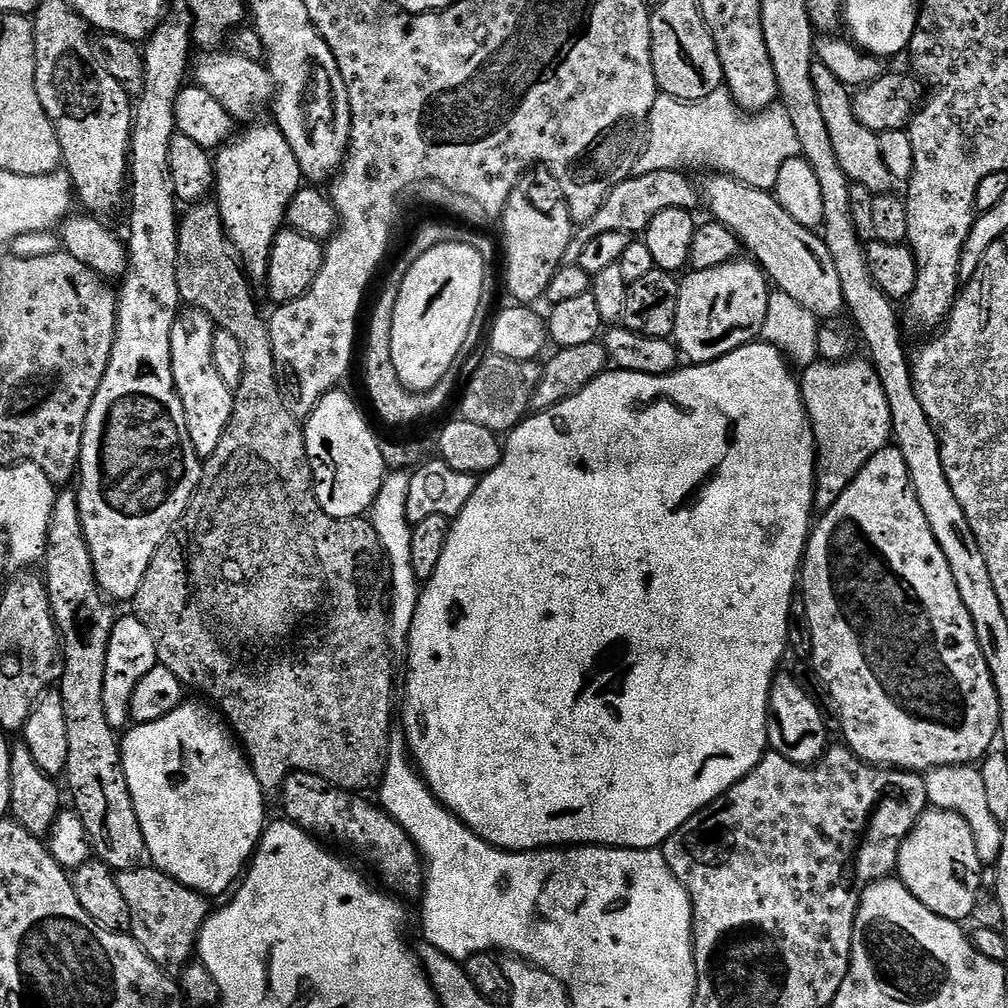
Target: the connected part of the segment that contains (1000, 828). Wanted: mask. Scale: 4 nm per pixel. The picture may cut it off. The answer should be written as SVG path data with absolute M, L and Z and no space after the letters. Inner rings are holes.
M955 764L934 768L924 776L924 785L932 808L941 808L966 818L966 824L970 826L970 834L974 834L974 846L978 846L978 858L981 865L995 865L996 859L1000 857L1002 842L1006 838L1006 832L1004 832L1006 828L1005 825L996 821L994 813L990 810L986 798L986 785L982 782L979 767L970 764Z

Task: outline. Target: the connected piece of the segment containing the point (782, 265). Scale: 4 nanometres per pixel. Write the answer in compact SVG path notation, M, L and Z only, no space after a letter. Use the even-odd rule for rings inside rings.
M708 174L704 180L704 188L702 184L702 200L705 205L708 203L708 208L712 211L711 219L719 224L724 224L737 237L745 253L753 252L753 254L748 254L754 257L755 263L764 269L770 277L771 283L779 291L790 294L790 298L794 298L794 302L806 306L806 310L813 312L817 318L836 316L839 312L845 311L842 282L838 279L834 258L830 258L830 250L826 250L823 235L819 231L802 226L802 222L794 222L794 218L790 218L790 214L786 214L786 210L782 210L782 206L776 201L775 195L771 191L744 185L734 177Z

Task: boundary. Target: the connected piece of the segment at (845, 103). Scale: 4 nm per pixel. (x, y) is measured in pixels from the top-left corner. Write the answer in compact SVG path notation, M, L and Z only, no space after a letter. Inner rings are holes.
M817 60L813 61L811 66L811 77L814 78L814 90L815 94L818 95L818 106L822 109L822 118L826 121L826 127L830 129L830 139L834 146L834 154L838 154L838 163L842 165L842 170L846 170L848 179L853 184L866 186L866 190L870 190L873 194L887 193L891 189L888 187L893 187L894 181L890 170L886 170L886 164L882 162L882 150L878 150L880 137L877 133L866 130L866 126L862 126L862 122L858 122L858 118L854 118L852 94L849 87L836 78L825 64Z

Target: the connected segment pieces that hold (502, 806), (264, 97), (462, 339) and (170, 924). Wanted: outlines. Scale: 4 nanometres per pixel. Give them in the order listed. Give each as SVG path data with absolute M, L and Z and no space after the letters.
M753 342L753 343L750 343L750 344L747 344L747 345L746 345L746 346L742 346L742 347L741 347L741 348L739 348L739 349L738 349L738 350L734 350L734 351L733 351L733 352L731 352L731 353L730 353L730 354L726 354L726 355L725 355L725 356L723 356L723 357L722 357L722 358L718 358L718 359L717 359L717 360L712 360L712 361L711 361L711 362L710 362L710 363L709 363L709 364L693 364L693 363L689 363L689 364L688 364L688 365L687 365L687 366L681 366L681 367L679 367L679 368L677 368L677 369L676 369L676 371L675 371L675 372L671 372L671 373L670 373L670 374L662 374L662 375L661 375L661 376L655 376L655 375L654 375L654 374L638 374L638 373L637 373L637 372L626 372L626 371L623 371L623 370L609 370L609 371L606 371L606 372L604 372L604 373L603 373L603 374L602 374L602 375L601 375L601 376L600 376L600 377L599 377L599 378L597 378L597 380L595 380L595 381L594 381L594 382L590 382L590 383L589 383L589 384L588 384L588 385L586 385L586 386L585 386L585 387L584 387L584 388L583 388L583 389L582 389L582 390L581 390L581 392L579 392L579 393L578 393L578 394L574 394L574 395L573 395L573 396L571 396L571 398L570 398L570 399L569 399L569 400L564 400L564 401L562 401L562 402L561 402L561 403L560 403L560 404L559 404L559 405L558 405L558 406L554 406L554 407L553 407L553 408L547 408L547 409L546 409L546 410L545 410L545 412L537 412L537 413L535 413L535 414L532 414L532 415L529 415L529 416L528 416L528 417L527 417L527 418L525 418L525 419L523 419L523 420L521 420L521 421L520 421L520 423L519 423L519 424L517 424L517 425L516 425L516 427L515 427L515 428L513 428L513 429L512 429L512 431L511 431L511 432L509 432L509 433L507 433L507 436L506 436L506 439L505 439L505 440L504 440L504 441L503 441L503 444L502 444L502 451L501 451L501 454L500 454L500 461L499 461L499 462L498 462L498 466L494 466L494 470L490 470L490 471L489 471L489 472L486 472L486 473L484 473L484 475L483 475L483 476L481 476L481 477L479 477L479 480L478 480L478 483L477 483L477 485L476 485L476 489L475 489L475 490L474 490L474 494L473 494L473 495L472 495L472 497L471 497L471 498L470 498L470 502L466 502L466 506L465 506L465 507L464 507L464 509L462 509L462 511L461 511L461 512L459 512L459 513L458 513L458 514L457 514L457 515L456 515L456 516L455 516L455 517L454 517L454 519L453 519L453 520L452 520L452 529L451 529L451 530L450 530L450 538L446 538L446 550L445 550L445 551L444 551L444 553L442 553L442 559L441 559L441 560L440 560L440 561L439 561L439 562L438 562L438 570L434 570L434 574L433 574L433 575L432 575L432 576L431 576L431 577L430 577L430 579L428 579L428 580L427 580L427 582L426 582L426 583L425 583L425 584L424 584L424 585L423 585L423 587L421 587L421 589L420 589L420 597L419 597L419 598L418 598L418 606L417 606L417 607L416 607L416 609L415 609L415 610L414 610L414 622L413 622L413 623L412 623L412 625L411 625L411 626L410 626L410 634L409 634L409 635L408 635L408 639L407 639L407 641L406 641L406 647L408 647L408 677L406 677L406 678L405 678L405 680L404 680L404 705L402 705L402 706L401 706L401 708L400 708L400 705L399 705L399 708L398 708L398 720L399 720L399 723L400 723L400 720L401 720L401 722L402 722L402 723L404 723L404 733L402 733L402 736L403 736L403 739L404 739L404 740L405 740L405 741L406 741L406 747L407 747L407 749L408 749L408 751L409 751L409 753L410 753L410 755L411 755L411 757L412 757L412 759L413 759L413 761L414 761L414 763L415 763L415 765L416 765L416 767L417 767L417 769L418 769L418 771L419 771L419 773L420 773L420 775L421 775L421 776L423 776L423 778L424 778L424 780L425 780L425 782L426 782L426 783L428 783L428 789L429 789L429 790L430 790L430 791L431 791L431 792L433 792L433 794L434 794L434 795L436 795L436 797L437 797L437 798L438 798L438 802L439 802L439 803L440 803L440 804L441 804L441 805L442 805L442 806L446 806L446 807L447 807L447 808L448 808L448 810L449 810L449 812L453 812L453 814L454 814L454 815L456 815L456 816L457 816L457 817L458 817L458 818L459 818L459 819L460 819L460 821L461 821L461 822L463 822L463 823L464 823L464 825L466 825L466 826L467 826L467 827L468 827L468 829L470 829L470 830L471 830L471 831L472 831L472 832L473 832L473 833L474 833L474 834L478 834L478 835L479 835L479 836L481 836L481 837L482 837L482 839L483 839L483 840L484 840L484 841L486 841L486 843L488 843L488 844L491 844L491 845L492 845L492 847L494 847L494 848L502 848L502 849L504 849L504 851L505 851L505 852L534 852L534 851L537 851L537 850L543 850L543 849L545 849L545 848L559 848L559 847L561 847L561 846L603 846L603 847L606 847L606 848L650 848L650 849L653 849L653 850L656 850L656 849L659 849L659 848L660 848L660 847L661 847L661 845L663 845L663 843L664 843L664 841L665 841L665 840L668 840L668 839L669 839L669 838L670 838L670 834L674 834L674 833L675 833L675 832L677 832L677 831L678 831L678 829L679 829L679 828L681 828L681 826L683 826L683 825L684 825L684 824L685 824L685 823L686 823L686 821L687 821L687 820L688 820L688 819L689 819L689 818L691 818L691 817L692 817L692 816L693 816L693 815L694 815L694 814L698 814L698 813L699 813L699 812L700 812L700 811L702 811L702 810L703 810L703 809L704 809L704 807L706 807L706 805L707 805L707 804L709 804L709 803L710 803L710 802L714 802L714 801L715 801L715 800L716 800L716 799L717 799L717 798L718 798L718 797L719 797L719 796L721 796L721 794L723 794L723 793L724 793L724 792L725 792L725 791L726 791L726 790L730 790L730 786L734 786L734 785L735 785L735 784L736 784L736 783L737 783L737 782L738 782L738 781L739 781L739 780L741 780L741 779L742 779L742 778L746 778L746 774L750 774L750 770L754 770L754 766L758 766L758 762L759 762L759 761L760 761L760 759L762 759L762 758L763 758L763 757L764 757L764 753L765 753L765 751L766 751L766 749L767 749L767 748L768 748L768 747L769 747L769 742L768 742L768 699L769 699L769 698L770 698L770 690L771 690L771 689L772 689L772 680L773 680L773 678L775 678L775 677L776 677L776 676L777 676L777 674L778 674L778 669L779 669L779 668L780 668L780 667L781 667L781 665L780 665L780 666L779 666L779 664L780 664L780 659L782 659L782 658L783 658L783 656L784 656L784 651L786 651L786 650L787 650L787 648L788 648L788 623L790 623L790 622L791 622L791 620L792 620L792 595L794 595L794 594L795 594L795 592L796 592L796 595L797 595L797 592L798 592L798 577L799 577L799 576L800 576L800 575L801 575L801 572L802 572L802 565L803 565L803 563L804 563L804 550L805 550L805 548L807 548L807 547L808 547L808 537L809 537L809 535L810 535L810 533L811 533L811 531L812 531L812 529L813 529L813 527L814 527L814 515L813 515L813 516L812 516L812 512L813 512L813 513L814 513L814 505L815 505L815 502L816 502L816 439L815 439L815 438L814 438L814 430L813 430L813 429L812 429L812 423L811 423L811 422L810 422L810 418L809 418L809 417L808 417L808 411L807 411L807 410L806 410L806 406L805 406L805 405L804 405L804 399L803 399L803 398L802 398L802 394L801 394L801 393L800 393L800 382L799 382L799 379L798 379L798 376L797 376L797 373L796 373L796 372L795 372L795 371L793 371L793 369L792 369L792 368L791 368L791 367L790 367L790 365L789 365L789 363L788 363L788 361L787 361L787 359L786 359L786 357L785 357L785 355L784 355L784 353L782 353L782 352L779 352L779 350L777 350L777 348L775 348L775 347L774 347L774 345L773 345L773 344L766 344L766 343L763 343L763 342Z
M212 50L197 55L194 60L194 80L199 88L210 93L210 98L218 98L218 102L222 102L222 106L236 122L259 121L263 117L260 115L267 108L269 111L276 99L277 84L267 67L260 60L238 56L232 50Z
M450 242L434 246L434 250L426 250L426 254L418 256L408 273L404 275L404 281L398 290L398 302L394 306L394 330L390 330L390 356L394 358L394 370L398 370L398 378L412 392L430 392L441 387L445 383L444 379L447 378L448 371L455 366L456 359L462 356L465 342L473 335L472 323L478 314L478 306L482 302L482 270L485 266L482 262L482 254L478 254L474 246Z
M155 866L131 868L117 875L118 888L130 906L132 939L165 970L183 969L193 959L200 942L200 931L210 915L209 901L201 893L190 890Z

